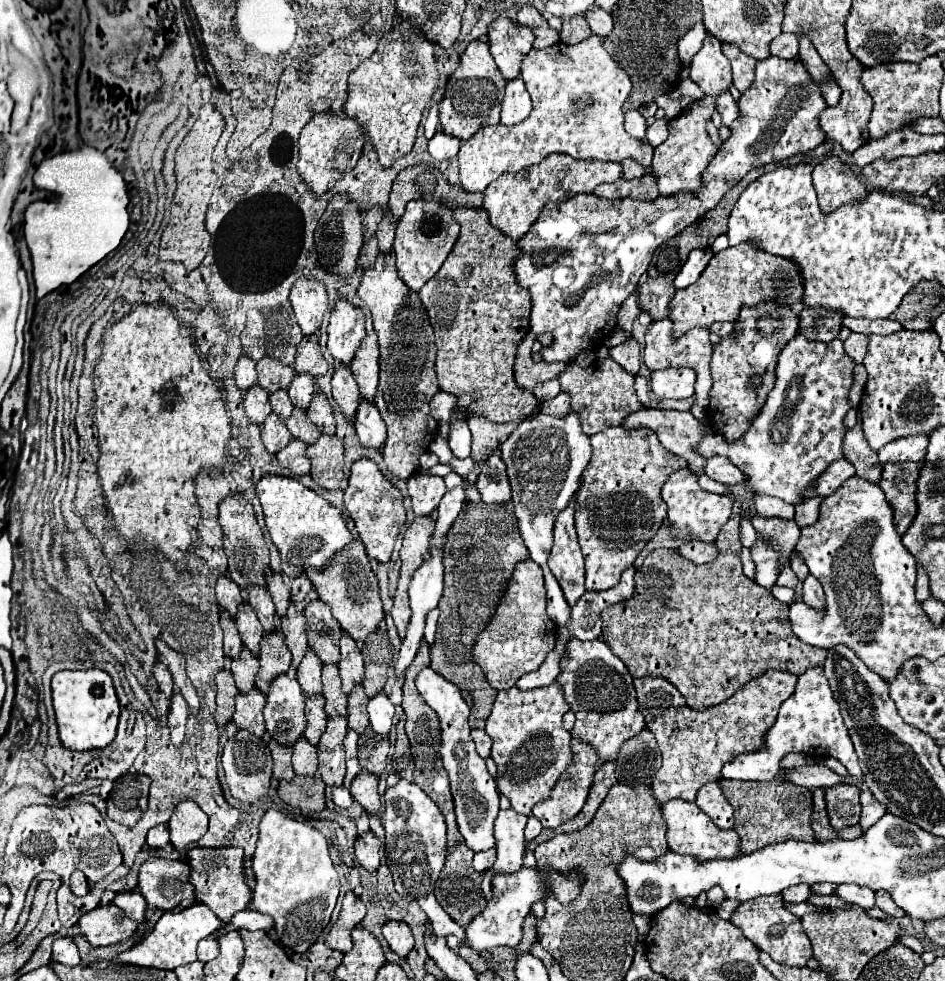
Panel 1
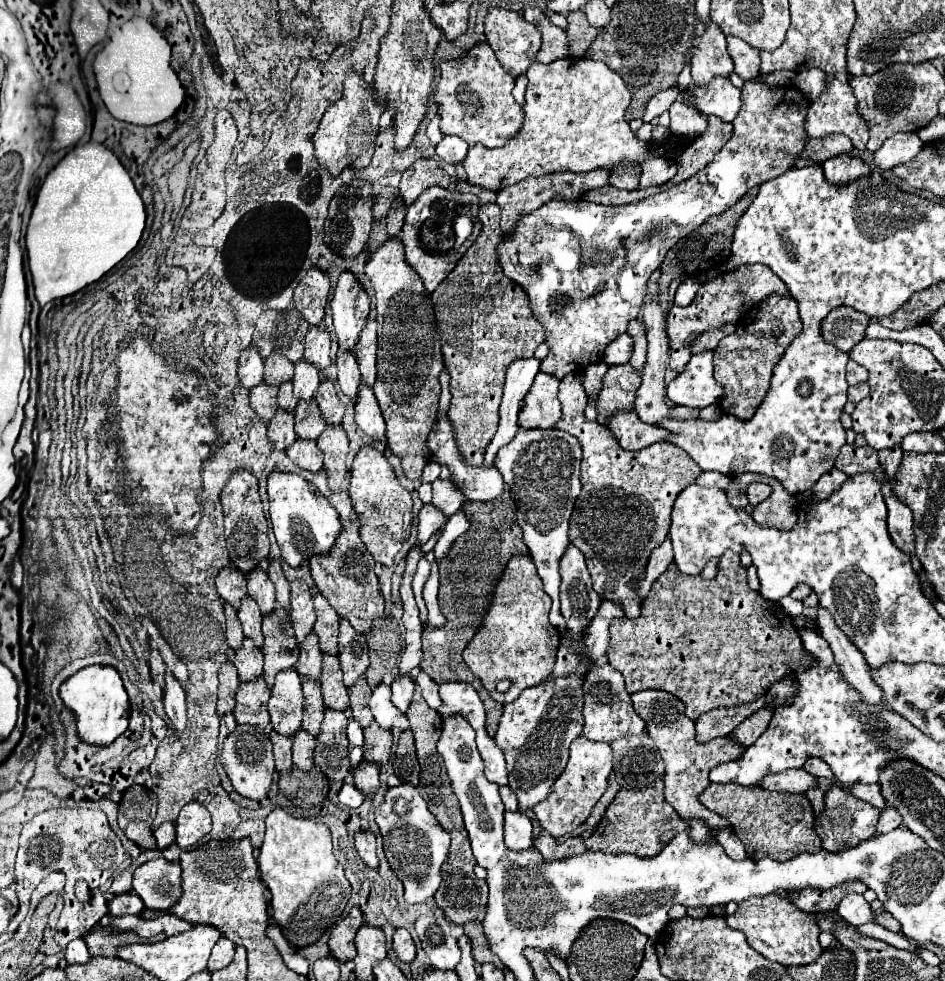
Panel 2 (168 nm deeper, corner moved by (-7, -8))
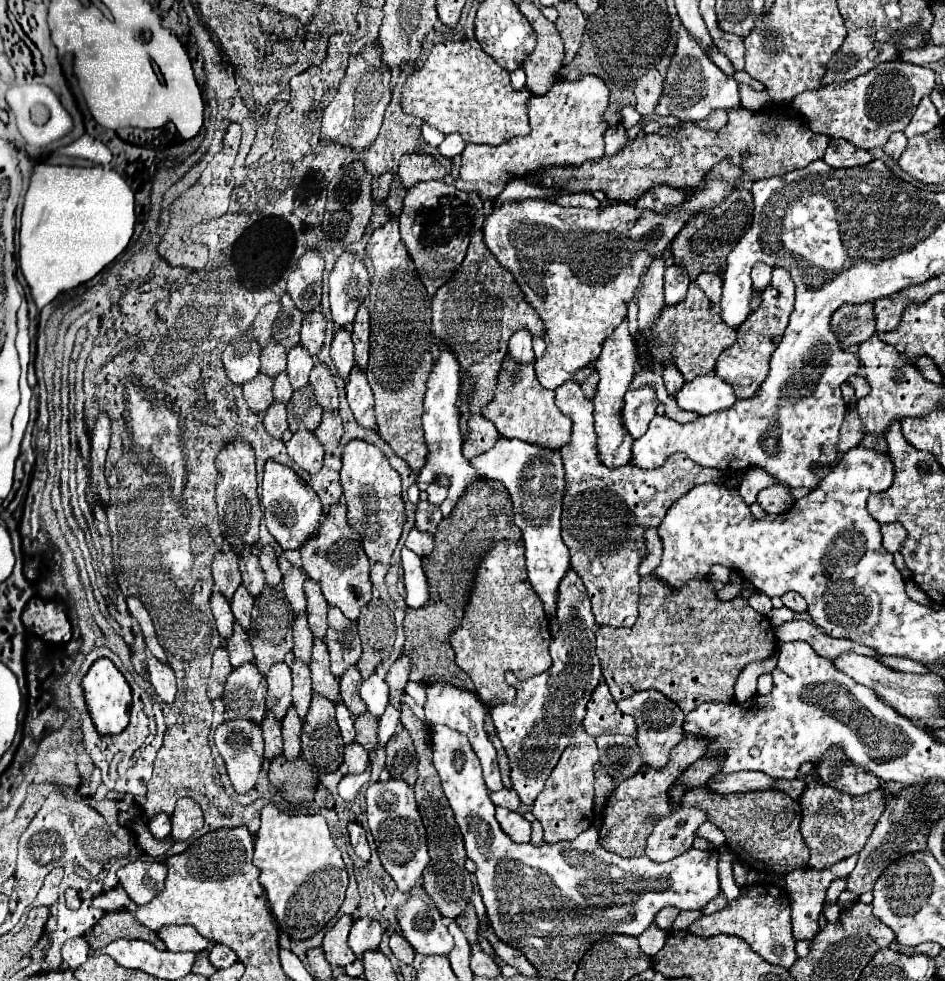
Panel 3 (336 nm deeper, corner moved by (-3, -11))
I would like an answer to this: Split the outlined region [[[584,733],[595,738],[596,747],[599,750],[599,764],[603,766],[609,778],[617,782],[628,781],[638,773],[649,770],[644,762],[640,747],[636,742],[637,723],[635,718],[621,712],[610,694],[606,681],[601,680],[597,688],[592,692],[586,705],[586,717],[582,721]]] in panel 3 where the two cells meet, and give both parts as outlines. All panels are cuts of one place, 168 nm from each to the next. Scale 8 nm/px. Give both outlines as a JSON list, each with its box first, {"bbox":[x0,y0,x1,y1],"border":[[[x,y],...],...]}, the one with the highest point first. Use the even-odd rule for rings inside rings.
[{"bbox":[582,680,637,738],"border":[[[601,680],[592,692],[586,705],[586,717],[582,721],[584,733],[592,738],[599,738],[604,734],[622,734],[630,737],[637,736],[635,718],[621,712],[610,694],[606,681]]]},{"bbox":[595,734,649,781],"border":[[[604,734],[595,738],[595,742],[599,750],[599,764],[612,780],[628,781],[636,774],[649,770],[635,737]]]}]

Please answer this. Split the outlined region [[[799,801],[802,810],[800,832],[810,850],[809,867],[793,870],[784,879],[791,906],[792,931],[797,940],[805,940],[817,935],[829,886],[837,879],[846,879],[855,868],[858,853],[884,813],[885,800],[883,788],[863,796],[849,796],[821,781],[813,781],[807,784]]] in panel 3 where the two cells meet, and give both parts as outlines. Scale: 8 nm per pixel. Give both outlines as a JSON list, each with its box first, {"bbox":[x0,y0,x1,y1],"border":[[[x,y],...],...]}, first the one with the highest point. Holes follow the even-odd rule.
[{"bbox":[799,781,885,870],"border":[[[821,781],[808,783],[799,801],[802,810],[800,832],[810,850],[809,867],[817,870],[861,852],[885,809],[883,788],[863,796],[849,796]]]},{"bbox":[785,854,858,940],"border":[[[858,854],[840,860],[840,862],[825,867],[823,870],[807,867],[793,870],[790,874],[785,875],[785,890],[791,906],[792,931],[797,940],[813,939],[817,935],[820,928],[818,921],[820,913],[824,911],[823,903],[829,886],[837,879],[846,879],[855,868],[857,860]]]}]

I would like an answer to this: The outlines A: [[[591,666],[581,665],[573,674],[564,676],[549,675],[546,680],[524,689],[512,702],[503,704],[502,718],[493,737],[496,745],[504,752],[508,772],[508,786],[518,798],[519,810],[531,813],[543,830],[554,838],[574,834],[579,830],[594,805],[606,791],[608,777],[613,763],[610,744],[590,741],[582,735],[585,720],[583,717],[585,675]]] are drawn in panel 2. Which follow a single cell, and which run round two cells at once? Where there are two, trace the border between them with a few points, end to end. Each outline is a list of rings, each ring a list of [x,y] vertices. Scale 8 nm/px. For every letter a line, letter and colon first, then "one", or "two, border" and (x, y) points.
A: two, border (581, 734), (571, 741), (567, 763), (551, 785), (547, 797), (541, 800), (531, 813)

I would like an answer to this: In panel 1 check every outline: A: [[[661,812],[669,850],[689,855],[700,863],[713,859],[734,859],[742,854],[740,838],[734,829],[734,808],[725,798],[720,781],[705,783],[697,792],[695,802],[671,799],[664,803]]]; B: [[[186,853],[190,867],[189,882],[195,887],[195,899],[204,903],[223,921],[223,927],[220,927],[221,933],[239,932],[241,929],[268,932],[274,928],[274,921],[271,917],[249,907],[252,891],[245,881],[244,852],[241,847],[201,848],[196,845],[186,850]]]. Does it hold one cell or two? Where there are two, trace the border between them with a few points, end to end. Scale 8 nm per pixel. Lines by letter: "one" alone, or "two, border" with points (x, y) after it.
A: two, border (693, 802), (721, 829), (733, 828)
B: two, border (248, 907), (238, 910), (228, 922), (223, 924)

